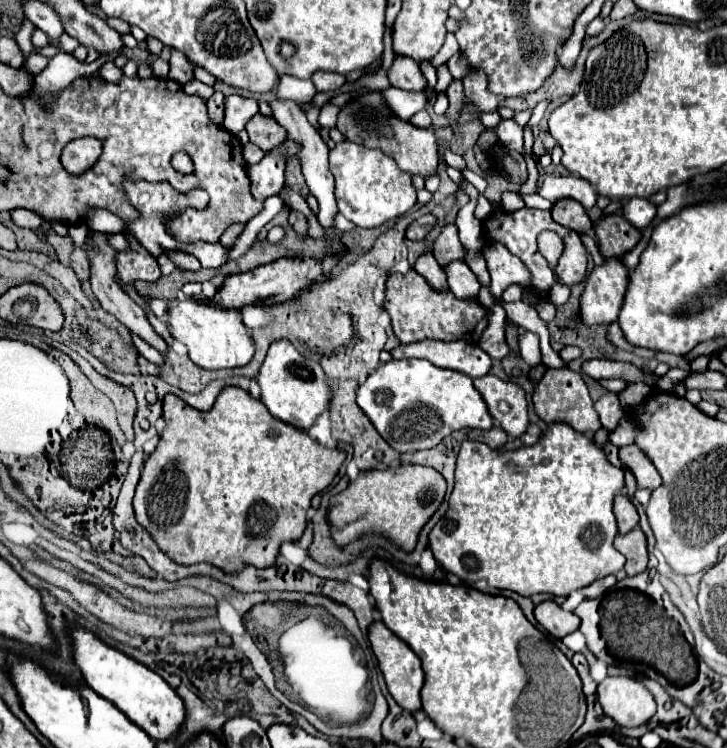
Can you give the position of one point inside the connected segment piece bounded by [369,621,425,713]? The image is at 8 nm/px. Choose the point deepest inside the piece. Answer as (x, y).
(401, 668)

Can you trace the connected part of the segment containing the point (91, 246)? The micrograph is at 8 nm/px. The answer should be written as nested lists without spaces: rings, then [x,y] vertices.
[[[91,233],[91,237],[89,239],[85,239],[85,253],[87,253],[87,257],[89,257],[89,269],[91,269],[91,289],[93,289],[93,295],[97,297],[97,301],[101,303],[101,307],[107,311],[107,313],[111,313],[111,315],[115,315],[131,333],[135,333],[135,335],[139,335],[145,343],[149,343],[151,347],[155,347],[161,355],[165,355],[167,353],[167,343],[163,341],[163,337],[159,337],[155,331],[153,331],[153,327],[151,327],[151,323],[147,321],[147,315],[145,315],[145,311],[119,287],[119,283],[115,281],[117,279],[117,265],[115,265],[115,255],[117,255],[117,249],[113,249],[111,245],[109,245],[109,233]]]

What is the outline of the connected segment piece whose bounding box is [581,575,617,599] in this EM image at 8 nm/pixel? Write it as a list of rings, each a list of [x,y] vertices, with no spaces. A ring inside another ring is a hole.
[[[611,575],[611,577],[603,577],[603,579],[599,579],[599,581],[595,581],[595,583],[587,585],[587,587],[583,587],[581,593],[583,593],[585,599],[597,599],[597,597],[605,595],[615,583],[617,583],[617,579],[615,579],[613,575]]]

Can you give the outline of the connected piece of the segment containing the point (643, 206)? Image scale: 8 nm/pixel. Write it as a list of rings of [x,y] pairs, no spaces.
[[[633,197],[625,209],[623,209],[623,217],[633,223],[637,229],[647,227],[657,215],[657,205],[653,205],[649,199],[641,199],[641,197]]]

